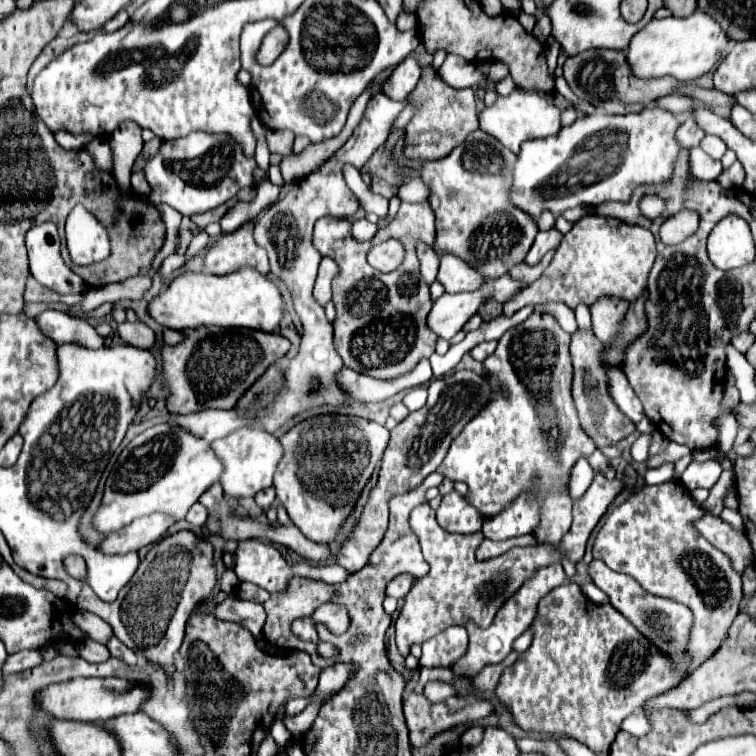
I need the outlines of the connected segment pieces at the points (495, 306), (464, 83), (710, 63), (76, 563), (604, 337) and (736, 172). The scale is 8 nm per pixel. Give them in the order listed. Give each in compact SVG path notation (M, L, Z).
M486 303L486 305L480 309L480 315L482 315L484 321L494 319L494 317L502 315L502 305L500 305L500 303Z
M448 55L442 63L442 67L438 69L438 75L452 87L464 89L464 87L472 87L476 83L486 83L486 75L482 71L478 71L472 63L466 63L466 59L458 57L458 55Z
M696 11L684 19L652 19L630 39L626 59L632 73L640 79L670 75L678 81L694 81L718 65L718 61L724 57L728 41L730 39L726 37L726 33L718 27L718 23L714 23L714 19L710 19L710 15Z
M68 557L66 559L66 569L70 571L70 575L74 577L82 577L84 575L84 559L82 557Z
M598 299L598 303L594 303L594 307L590 307L590 313L592 313L594 335L602 343L610 345L626 319L628 303L622 299Z
M734 163L732 167L724 169L724 173L718 177L718 181L722 183L722 187L741 187L744 183L742 163Z

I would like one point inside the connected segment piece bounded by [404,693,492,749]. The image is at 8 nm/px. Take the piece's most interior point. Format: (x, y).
(424, 719)

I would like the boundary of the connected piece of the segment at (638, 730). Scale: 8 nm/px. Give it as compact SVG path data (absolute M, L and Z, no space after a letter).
M638 709L638 711L634 711L632 715L628 715L628 717L622 721L622 729L628 731L628 733L632 733L632 735L644 735L644 733L650 729L644 711Z

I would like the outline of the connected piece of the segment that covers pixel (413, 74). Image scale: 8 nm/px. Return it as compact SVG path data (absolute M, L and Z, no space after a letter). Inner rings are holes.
M406 57L392 73L394 77L390 75L388 81L384 83L382 91L394 99L394 101L406 101L406 97L412 93L412 89L416 87L418 79L420 79L420 71L422 67L416 63L416 59L412 57Z

